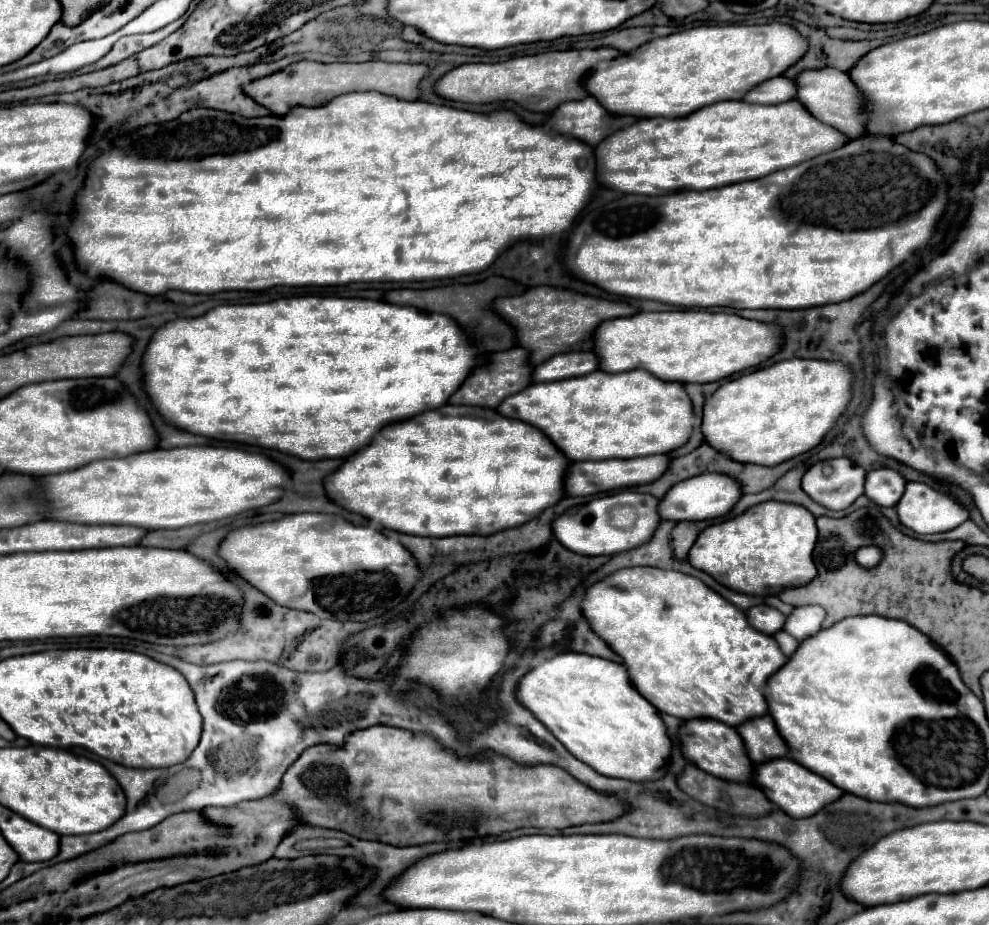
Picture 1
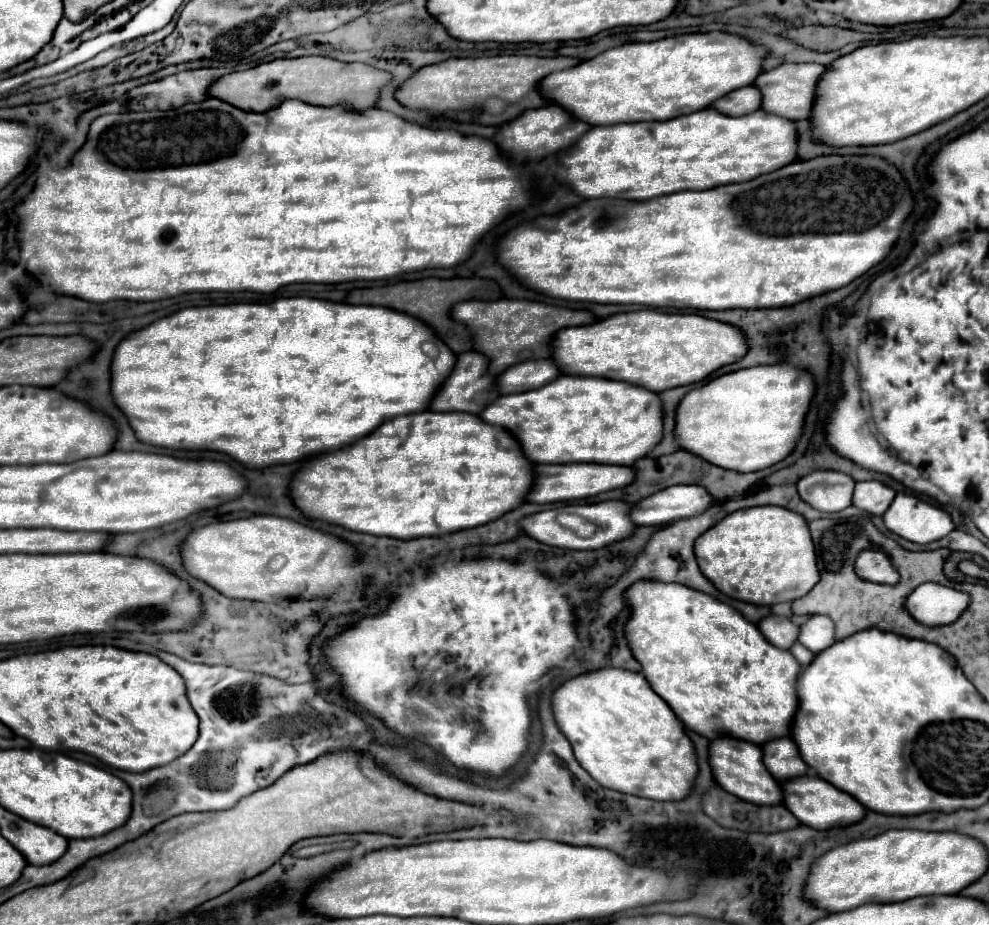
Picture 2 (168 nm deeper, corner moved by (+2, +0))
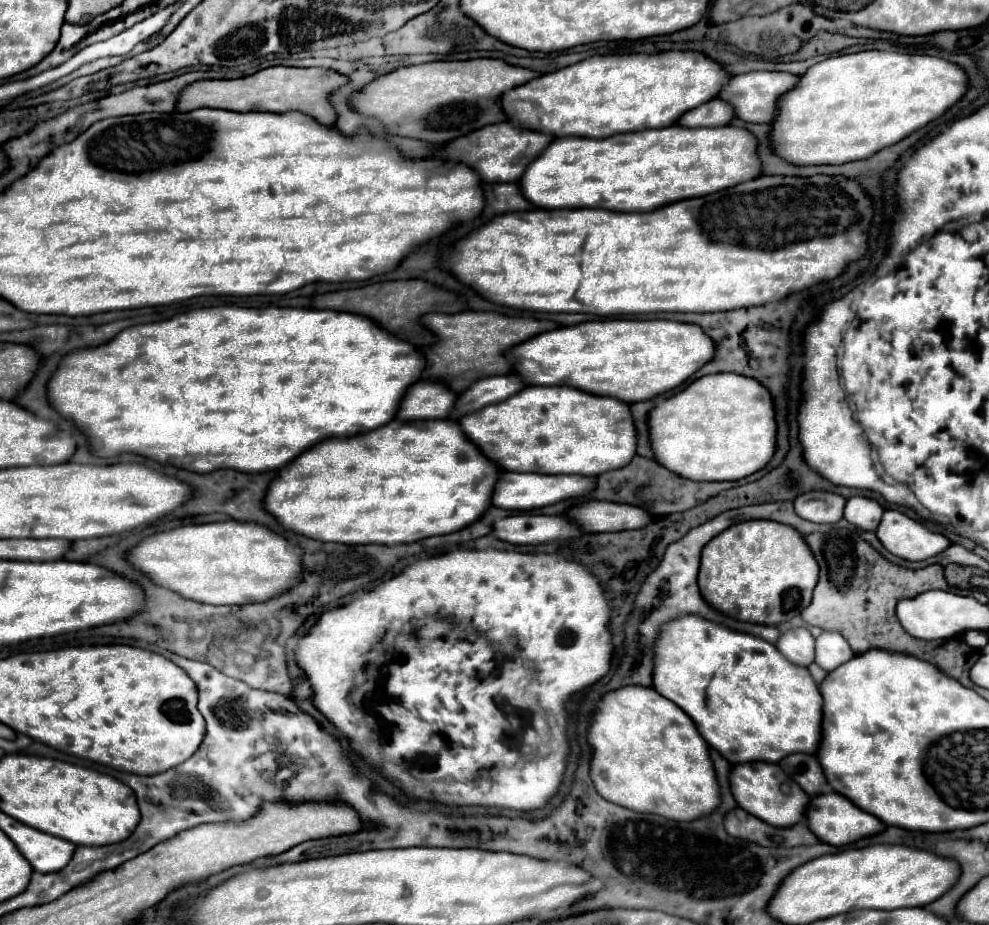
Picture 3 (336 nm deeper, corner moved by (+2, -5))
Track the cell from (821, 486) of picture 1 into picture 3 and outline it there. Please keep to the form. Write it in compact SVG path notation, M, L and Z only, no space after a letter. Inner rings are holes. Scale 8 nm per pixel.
M810 490L794 500L796 514L804 520L818 522L818 524L834 524L842 520L844 506L846 506L844 496L824 490Z

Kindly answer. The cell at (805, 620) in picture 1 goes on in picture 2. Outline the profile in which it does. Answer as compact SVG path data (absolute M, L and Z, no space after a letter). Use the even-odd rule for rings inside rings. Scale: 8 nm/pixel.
M814 615L814 617L810 617L810 621L800 627L798 641L804 647L808 647L814 655L822 653L824 649L828 649L830 645L836 643L832 619L826 617L826 615Z

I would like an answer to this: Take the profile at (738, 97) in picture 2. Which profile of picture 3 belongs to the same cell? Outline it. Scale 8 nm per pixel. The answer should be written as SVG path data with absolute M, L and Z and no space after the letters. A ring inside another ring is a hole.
M714 98L706 104L702 104L696 110L686 112L678 122L686 126L722 126L726 122L732 122L736 118L734 106L730 102L722 102L720 98Z

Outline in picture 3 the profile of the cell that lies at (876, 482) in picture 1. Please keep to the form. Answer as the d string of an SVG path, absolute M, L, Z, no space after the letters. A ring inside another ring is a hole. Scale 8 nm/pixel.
M866 496L848 498L844 508L844 518L862 530L876 530L882 514L884 508L874 498L866 498Z

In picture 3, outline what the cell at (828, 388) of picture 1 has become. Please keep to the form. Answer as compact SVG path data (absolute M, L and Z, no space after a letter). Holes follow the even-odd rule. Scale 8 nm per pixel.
M710 374L660 402L650 412L654 458L690 480L740 480L762 470L776 454L774 398L756 378Z

